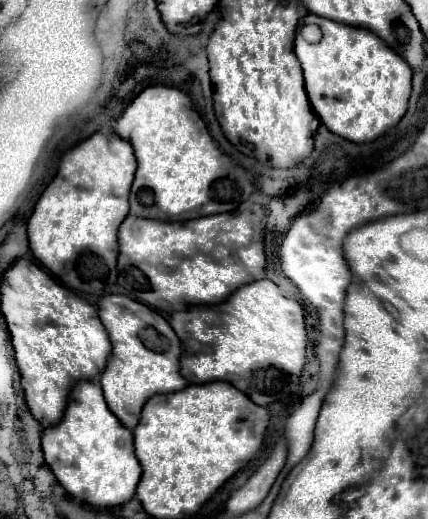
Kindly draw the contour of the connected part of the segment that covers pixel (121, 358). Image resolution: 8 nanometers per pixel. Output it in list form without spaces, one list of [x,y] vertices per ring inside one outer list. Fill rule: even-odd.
[[[104,295],[98,301],[98,309],[112,341],[112,353],[100,379],[104,397],[110,411],[124,423],[124,427],[134,429],[146,399],[156,393],[170,393],[186,387],[186,381],[178,373],[180,341],[170,323],[158,311],[126,295]],[[140,337],[150,337],[150,347],[146,347]]]

